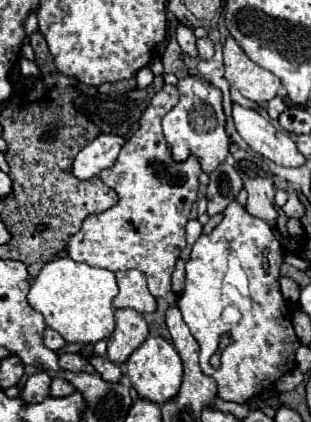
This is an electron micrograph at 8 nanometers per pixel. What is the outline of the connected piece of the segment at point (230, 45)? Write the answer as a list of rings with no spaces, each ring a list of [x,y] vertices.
[[[227,37],[223,43],[223,63],[231,87],[239,89],[247,99],[263,105],[277,95],[281,81],[271,71],[253,63],[233,37]]]

